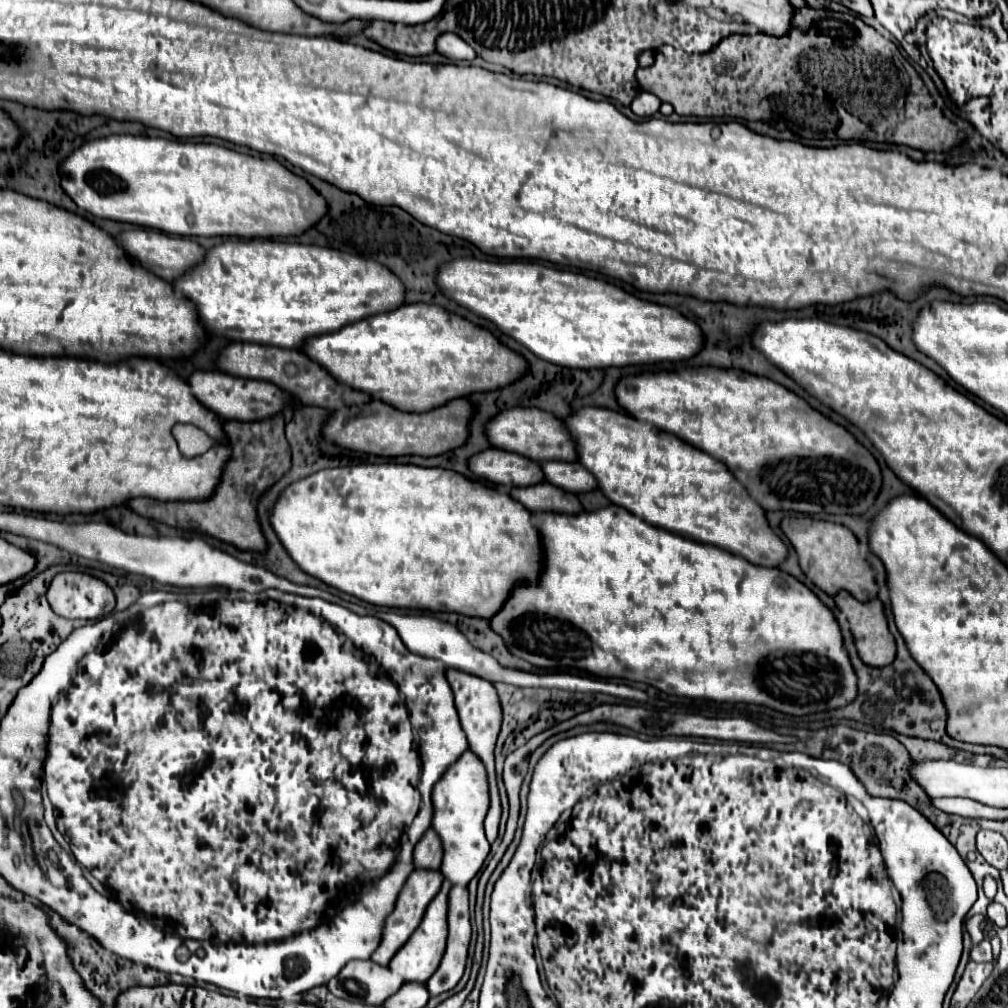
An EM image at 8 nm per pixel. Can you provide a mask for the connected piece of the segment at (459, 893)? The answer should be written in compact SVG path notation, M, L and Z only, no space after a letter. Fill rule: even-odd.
M459 886L451 888L447 922L449 922L449 936L447 936L447 948L445 948L443 960L439 968L435 970L435 974L425 984L431 996L439 996L441 992L455 988L463 976L467 948L471 940L467 888L459 888Z

